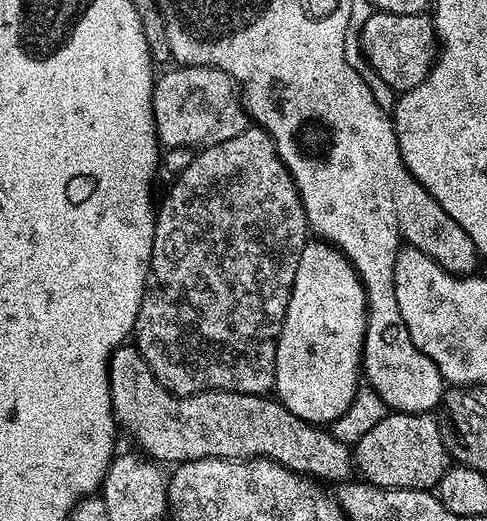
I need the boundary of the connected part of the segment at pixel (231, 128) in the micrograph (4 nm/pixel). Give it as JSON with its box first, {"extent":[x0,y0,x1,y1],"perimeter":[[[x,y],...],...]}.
{"extent":[151,65,249,147],"perimeter":[[[180,65],[175,69],[179,70],[167,70],[158,75],[151,92],[155,134],[164,147],[216,146],[248,130],[249,115],[241,91],[228,74],[212,66]]]}

